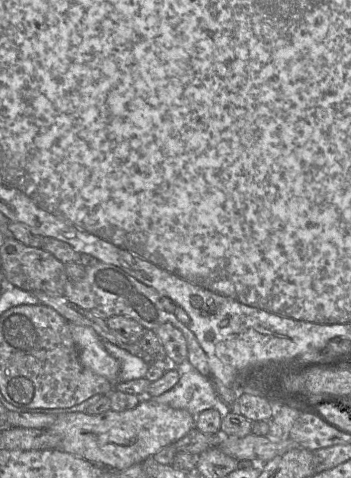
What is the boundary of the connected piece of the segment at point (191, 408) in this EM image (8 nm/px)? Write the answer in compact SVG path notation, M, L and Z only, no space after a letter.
M189 364L179 369L181 377L173 388L157 397L142 396L141 400L153 400L173 409L186 410L195 418L204 410L221 409L221 400L209 377L203 376Z

